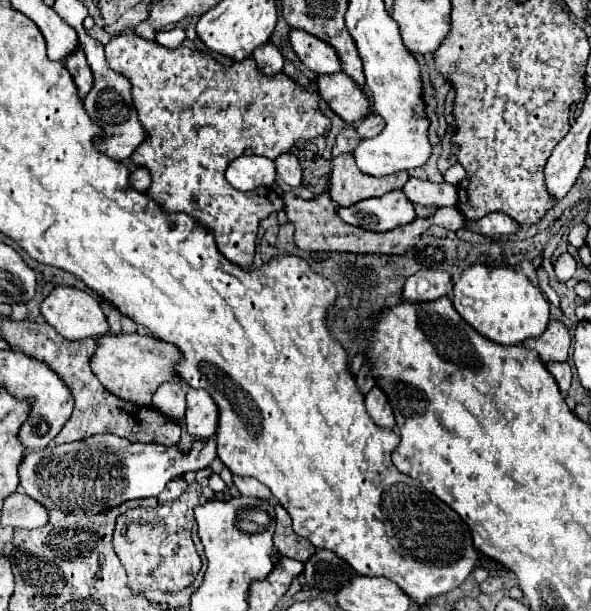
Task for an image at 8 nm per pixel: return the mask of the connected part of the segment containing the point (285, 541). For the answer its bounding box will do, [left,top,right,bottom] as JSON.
[273,504,315,562]

